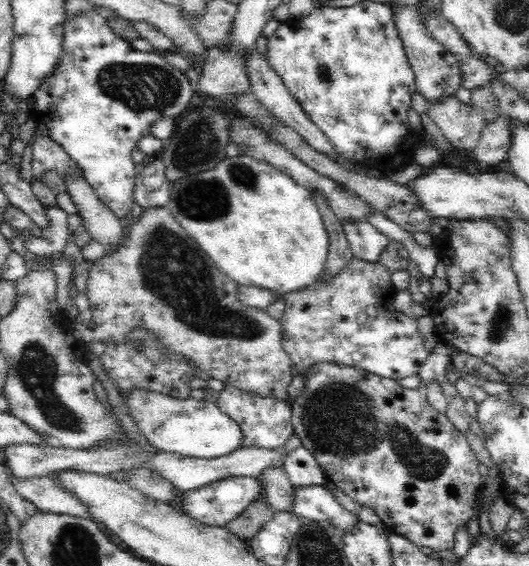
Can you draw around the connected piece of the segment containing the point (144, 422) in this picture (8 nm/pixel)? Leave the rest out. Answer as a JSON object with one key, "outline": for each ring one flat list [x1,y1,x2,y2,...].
{"outline":[[132,388,125,396,118,389,126,413,133,418,136,430,157,452,211,460,236,451,242,442,241,426,222,413,216,403,202,399,180,400,142,388]]}

